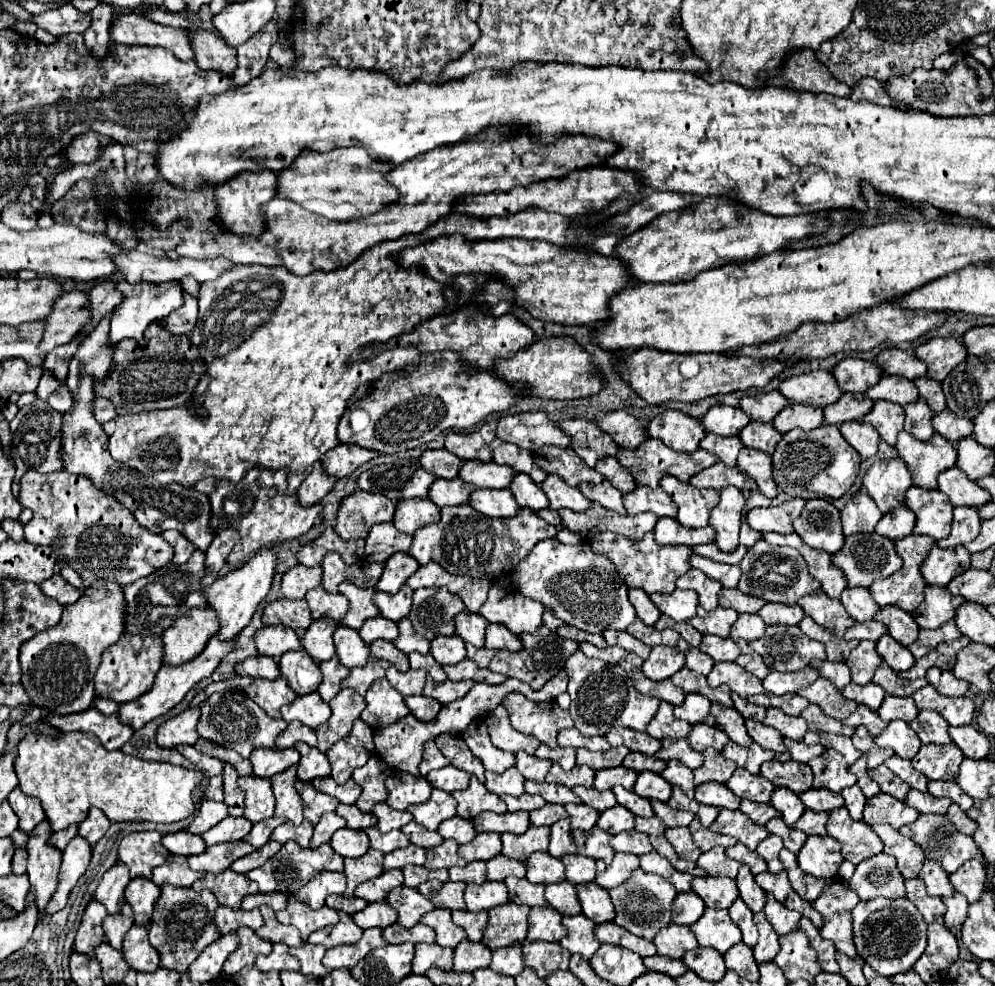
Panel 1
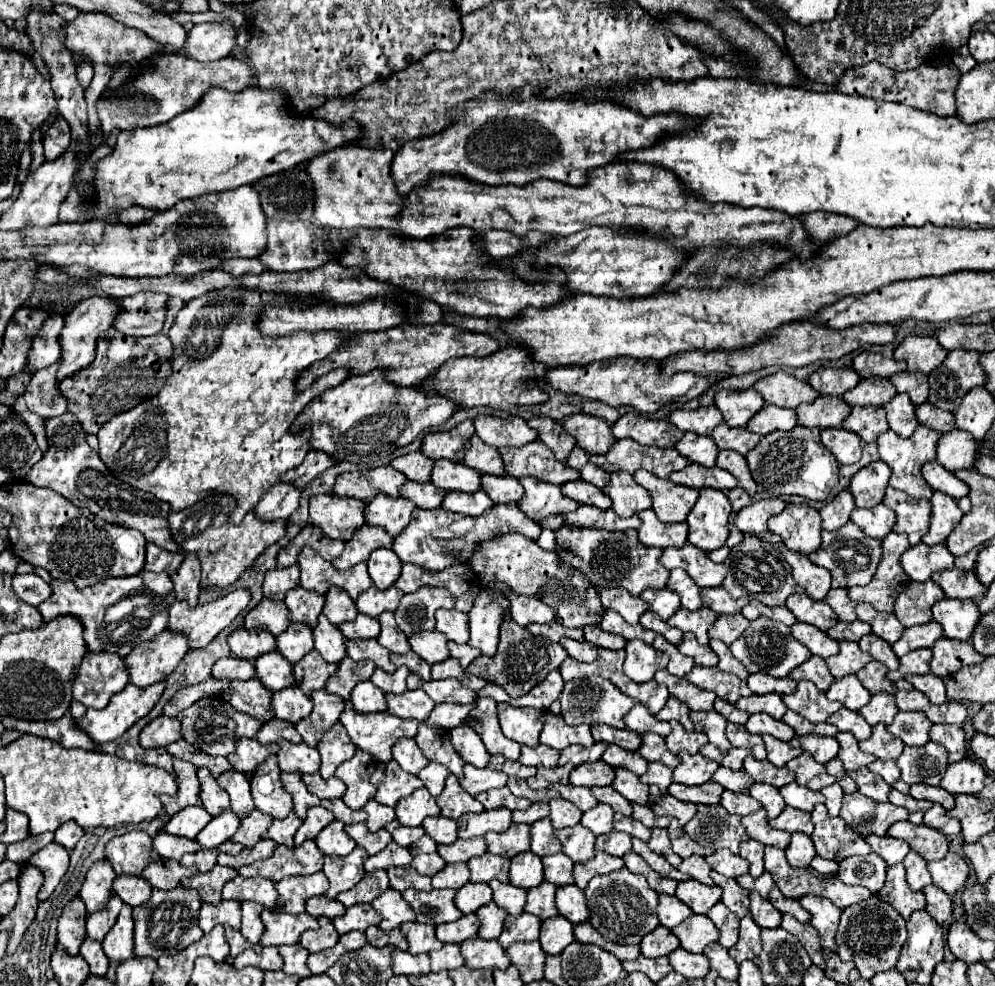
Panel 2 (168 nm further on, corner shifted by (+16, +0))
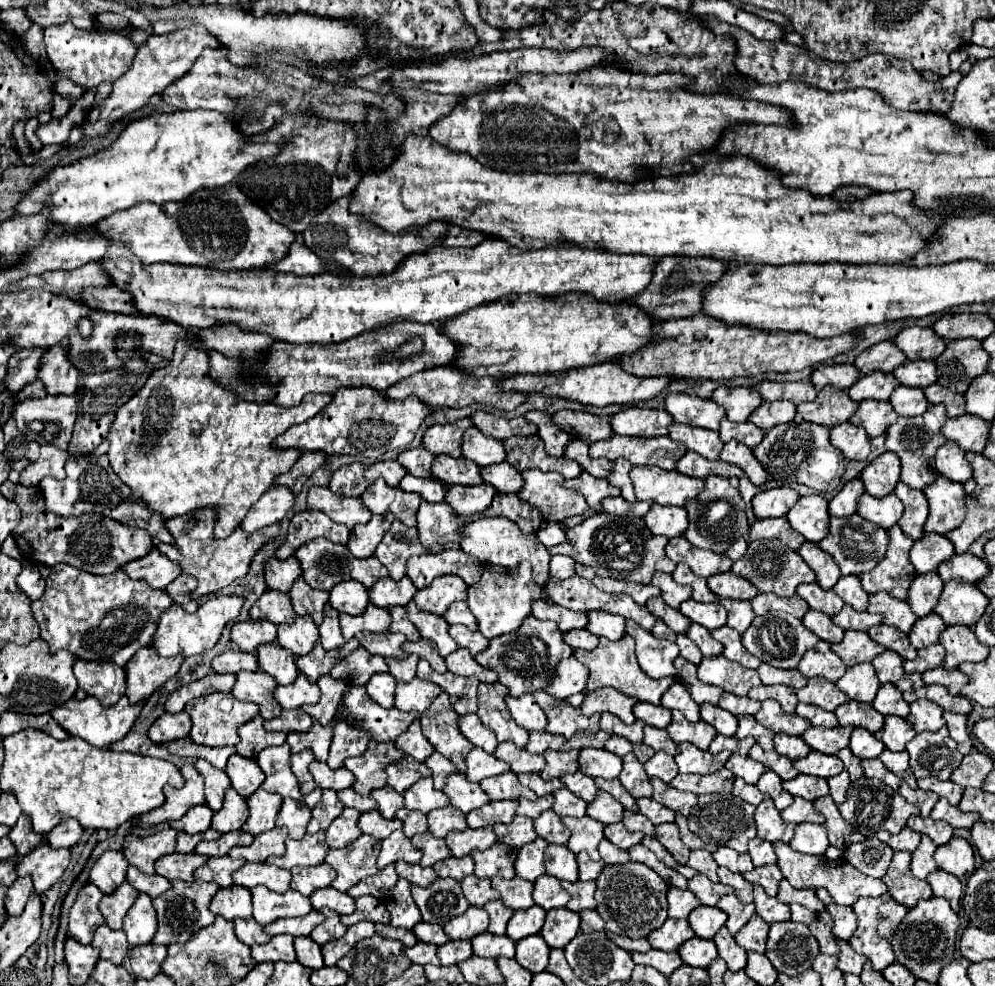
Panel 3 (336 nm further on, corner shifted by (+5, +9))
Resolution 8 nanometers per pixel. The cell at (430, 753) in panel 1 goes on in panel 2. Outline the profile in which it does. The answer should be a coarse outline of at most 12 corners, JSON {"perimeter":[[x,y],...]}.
{"perimeter":[[400,738],[392,758],[404,772],[418,774],[428,764],[414,738]]}

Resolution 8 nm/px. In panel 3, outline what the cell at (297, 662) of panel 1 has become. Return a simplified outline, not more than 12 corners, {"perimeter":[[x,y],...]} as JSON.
{"perimeter":[[277,641],[257,649],[259,667],[279,685],[299,675],[295,655]]}

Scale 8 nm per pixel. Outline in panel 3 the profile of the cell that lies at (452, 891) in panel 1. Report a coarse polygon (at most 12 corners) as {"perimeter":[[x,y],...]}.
{"perimeter":[[461,883],[413,885],[427,923],[445,925],[469,909]]}

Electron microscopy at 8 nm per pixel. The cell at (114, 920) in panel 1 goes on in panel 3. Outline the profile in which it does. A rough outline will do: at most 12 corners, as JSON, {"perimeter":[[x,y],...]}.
{"perimeter":[[125,881],[105,895],[99,911],[111,929],[121,929],[129,905],[139,893]]}

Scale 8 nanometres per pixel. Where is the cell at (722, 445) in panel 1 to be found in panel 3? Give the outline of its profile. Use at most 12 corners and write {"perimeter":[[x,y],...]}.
{"perimeter":[[671,425],[671,439],[707,459],[719,459],[717,431]]}

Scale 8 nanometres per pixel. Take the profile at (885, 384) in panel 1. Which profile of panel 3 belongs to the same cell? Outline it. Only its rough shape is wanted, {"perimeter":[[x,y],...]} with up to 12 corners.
{"perimeter":[[893,373],[863,375],[847,389],[853,401],[889,399],[899,387]]}

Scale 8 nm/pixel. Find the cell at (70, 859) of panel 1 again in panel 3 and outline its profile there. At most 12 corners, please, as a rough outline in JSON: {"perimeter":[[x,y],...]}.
{"perimeter":[[41,843],[17,863],[37,893],[51,889],[71,861],[69,849]]}

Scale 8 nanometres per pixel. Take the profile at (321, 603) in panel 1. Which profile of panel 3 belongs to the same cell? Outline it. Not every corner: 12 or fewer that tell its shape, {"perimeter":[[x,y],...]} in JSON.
{"perimeter":[[303,577],[293,583],[289,597],[297,615],[323,621],[329,593],[311,589]]}

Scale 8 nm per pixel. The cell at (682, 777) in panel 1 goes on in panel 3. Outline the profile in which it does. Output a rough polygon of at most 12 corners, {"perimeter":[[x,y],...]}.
{"perimeter":[[657,751],[647,763],[649,777],[671,781],[677,775],[675,759]]}

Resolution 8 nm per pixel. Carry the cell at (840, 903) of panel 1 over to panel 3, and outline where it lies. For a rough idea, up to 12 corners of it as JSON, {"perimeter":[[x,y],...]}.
{"perimeter":[[827,889],[817,897],[835,919],[833,935],[849,941],[857,927],[851,907],[837,905]]}

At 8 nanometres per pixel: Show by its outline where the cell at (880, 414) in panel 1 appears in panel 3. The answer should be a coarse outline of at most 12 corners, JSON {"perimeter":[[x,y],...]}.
{"perimeter":[[861,401],[849,421],[885,435],[897,413],[889,401]]}

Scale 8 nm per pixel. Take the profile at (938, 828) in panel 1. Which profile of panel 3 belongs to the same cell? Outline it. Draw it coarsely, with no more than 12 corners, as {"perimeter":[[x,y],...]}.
{"perimeter":[[909,817],[907,827],[945,845],[953,837],[947,821]]}

